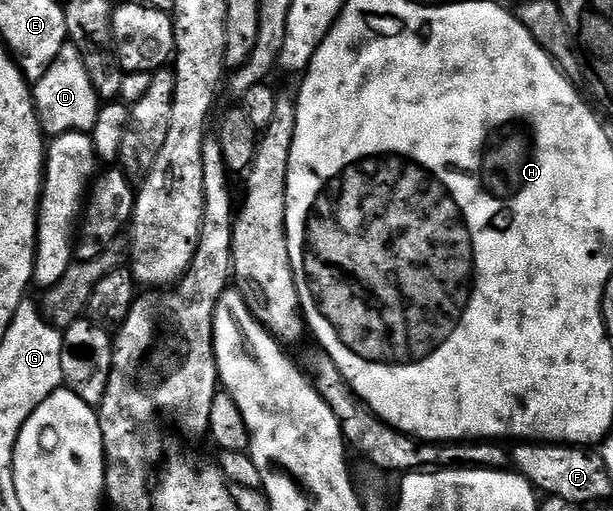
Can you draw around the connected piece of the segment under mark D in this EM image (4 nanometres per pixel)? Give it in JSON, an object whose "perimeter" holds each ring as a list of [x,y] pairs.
{"perimeter":[[[69,44],[61,48],[59,59],[51,65],[49,72],[45,72],[45,76],[34,83],[33,97],[39,127],[43,129],[44,135],[89,132],[93,124],[97,124],[101,99],[93,88],[93,80],[89,80],[89,72],[85,72],[81,52]]]}

